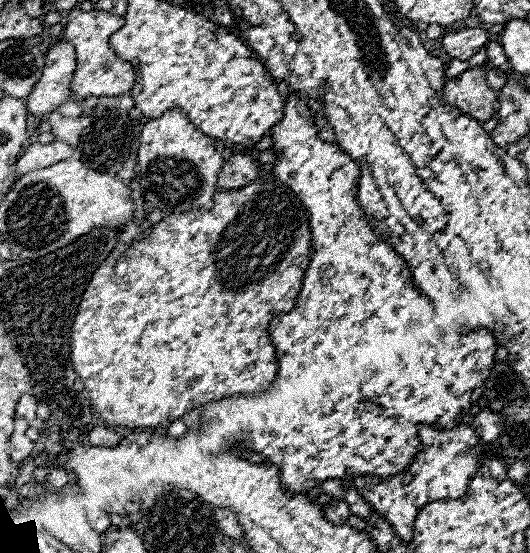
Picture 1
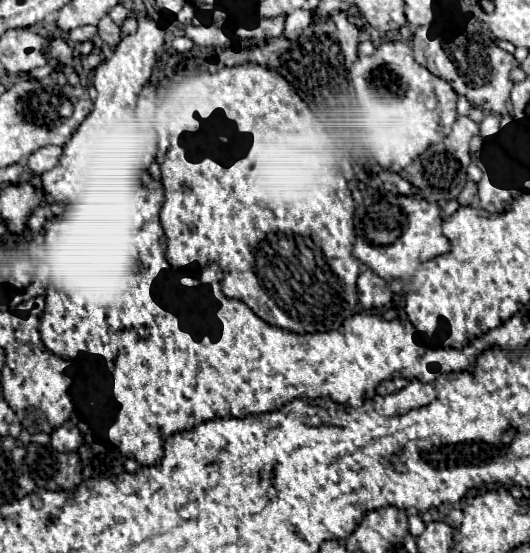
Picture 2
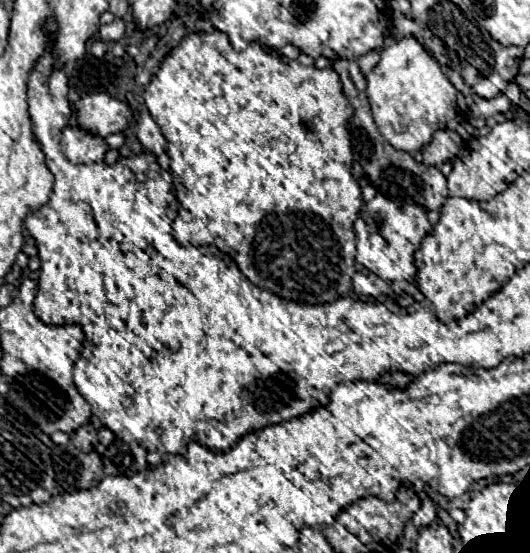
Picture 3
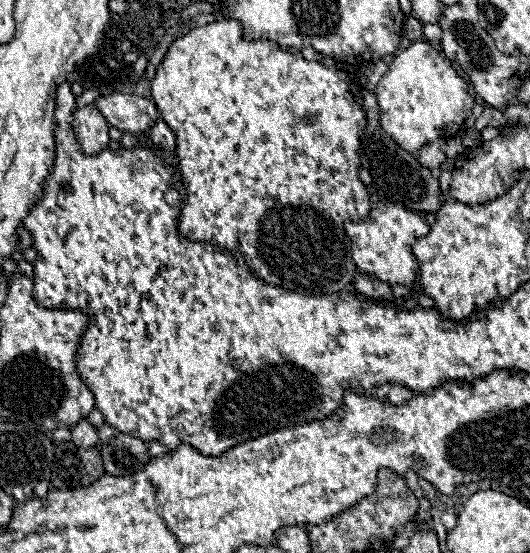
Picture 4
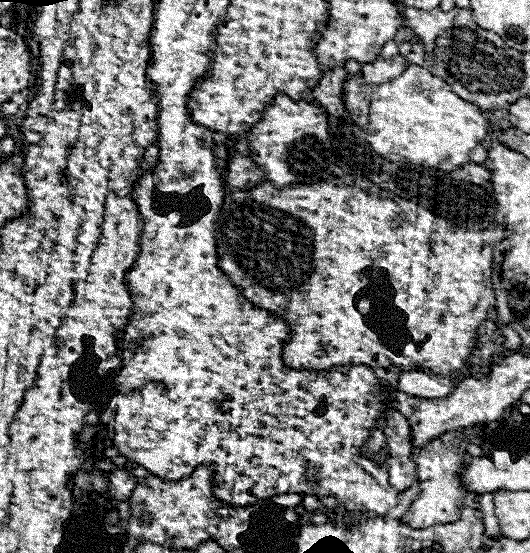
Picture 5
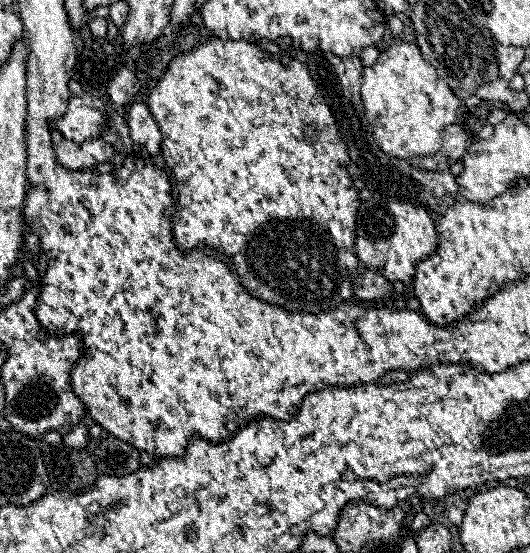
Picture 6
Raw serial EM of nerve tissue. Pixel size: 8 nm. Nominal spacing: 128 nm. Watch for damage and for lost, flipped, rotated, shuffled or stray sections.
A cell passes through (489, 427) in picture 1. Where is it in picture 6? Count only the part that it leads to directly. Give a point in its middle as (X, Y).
(77, 440)

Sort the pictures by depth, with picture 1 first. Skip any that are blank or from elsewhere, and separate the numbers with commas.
1, 2, 5, 6, 3, 4

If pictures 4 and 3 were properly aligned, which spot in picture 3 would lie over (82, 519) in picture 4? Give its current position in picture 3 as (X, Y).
(92, 526)

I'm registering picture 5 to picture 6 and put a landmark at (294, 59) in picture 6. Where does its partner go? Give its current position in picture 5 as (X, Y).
(478, 228)

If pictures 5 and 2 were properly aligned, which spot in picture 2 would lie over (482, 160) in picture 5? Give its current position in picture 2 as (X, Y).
(362, 49)

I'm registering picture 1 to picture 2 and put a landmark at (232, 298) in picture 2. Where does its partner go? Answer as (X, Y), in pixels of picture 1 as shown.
(285, 306)

